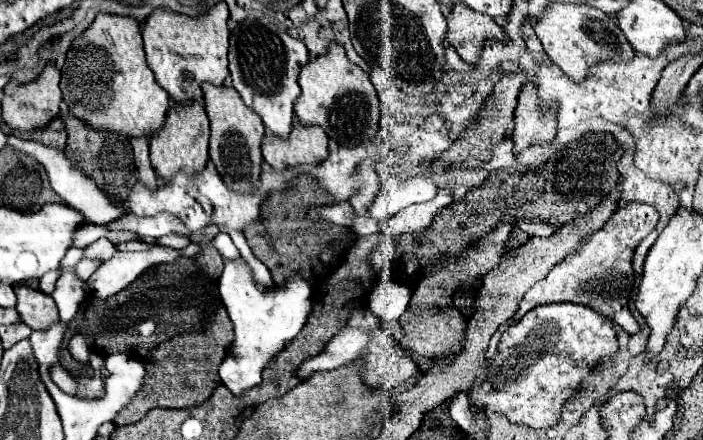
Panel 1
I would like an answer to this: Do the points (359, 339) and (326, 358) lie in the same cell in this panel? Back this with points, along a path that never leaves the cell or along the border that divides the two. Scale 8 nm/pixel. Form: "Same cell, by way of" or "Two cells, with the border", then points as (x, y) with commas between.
Same cell, by way of (356, 342)

